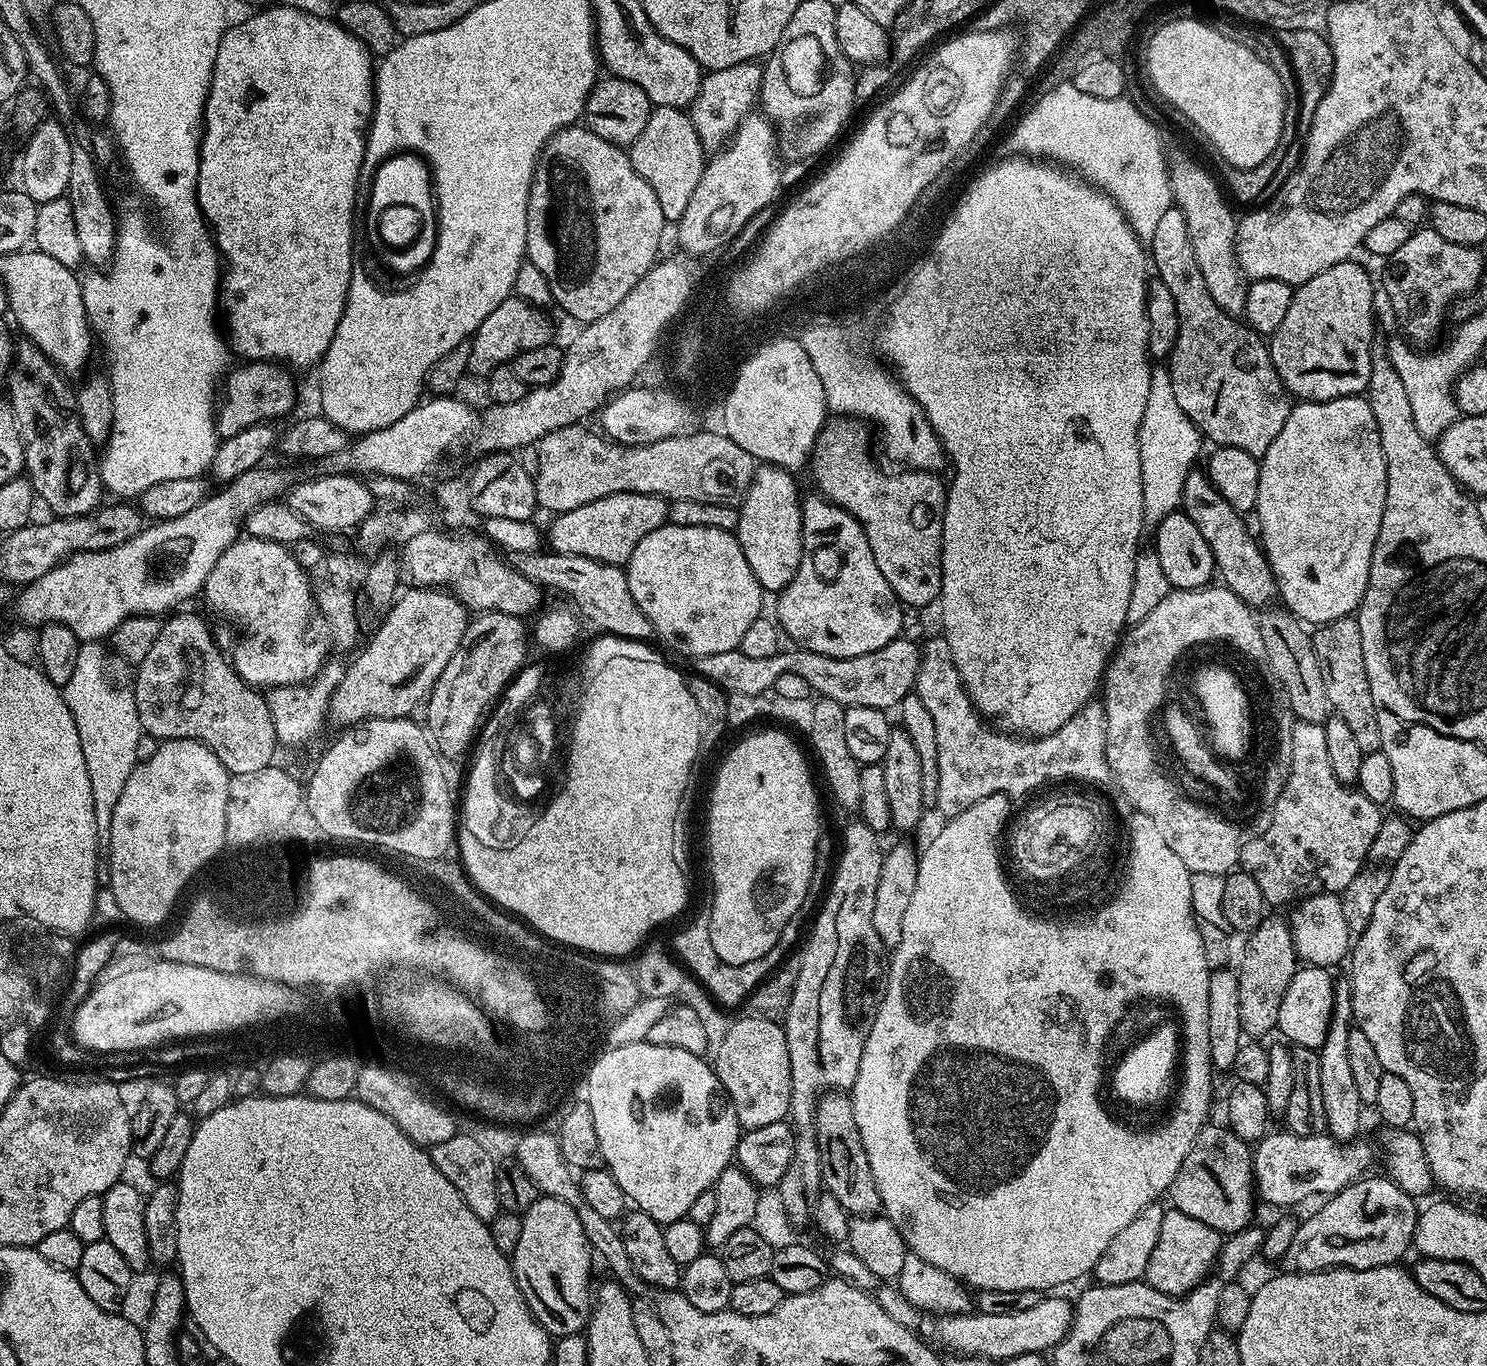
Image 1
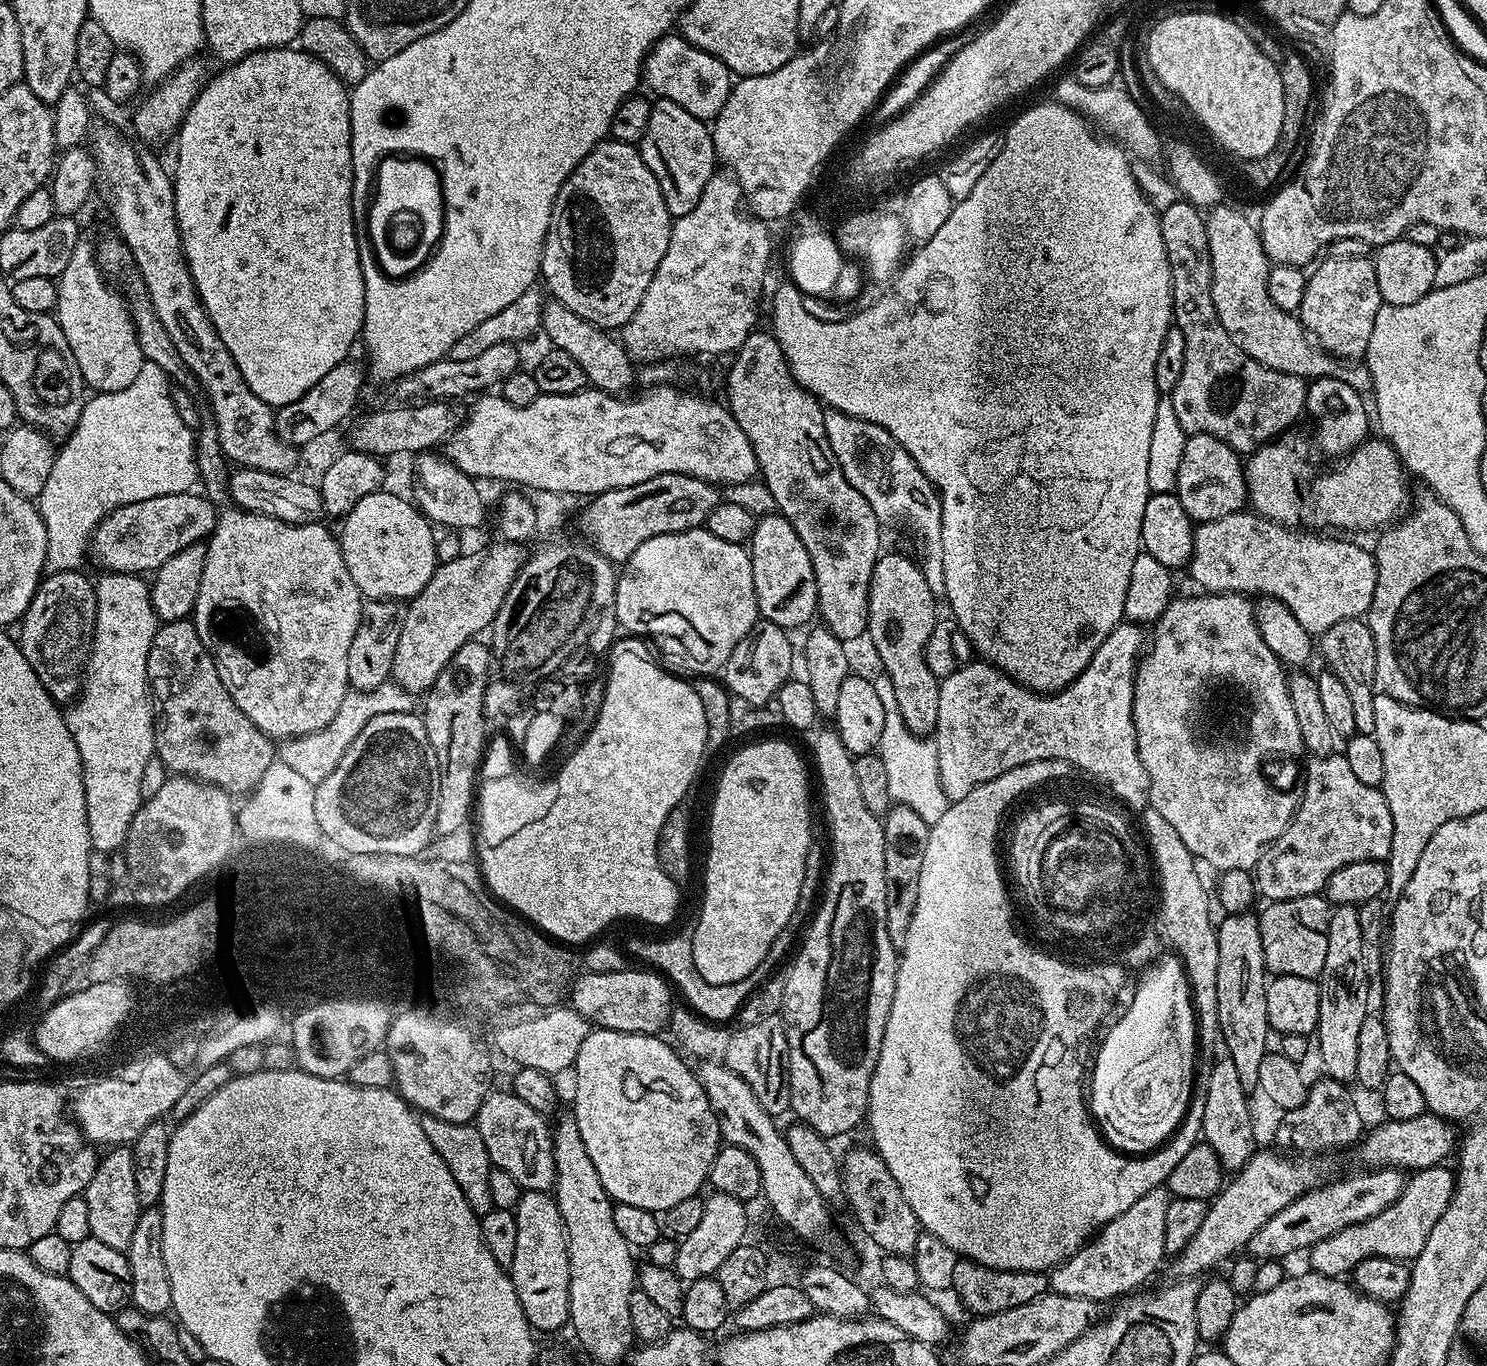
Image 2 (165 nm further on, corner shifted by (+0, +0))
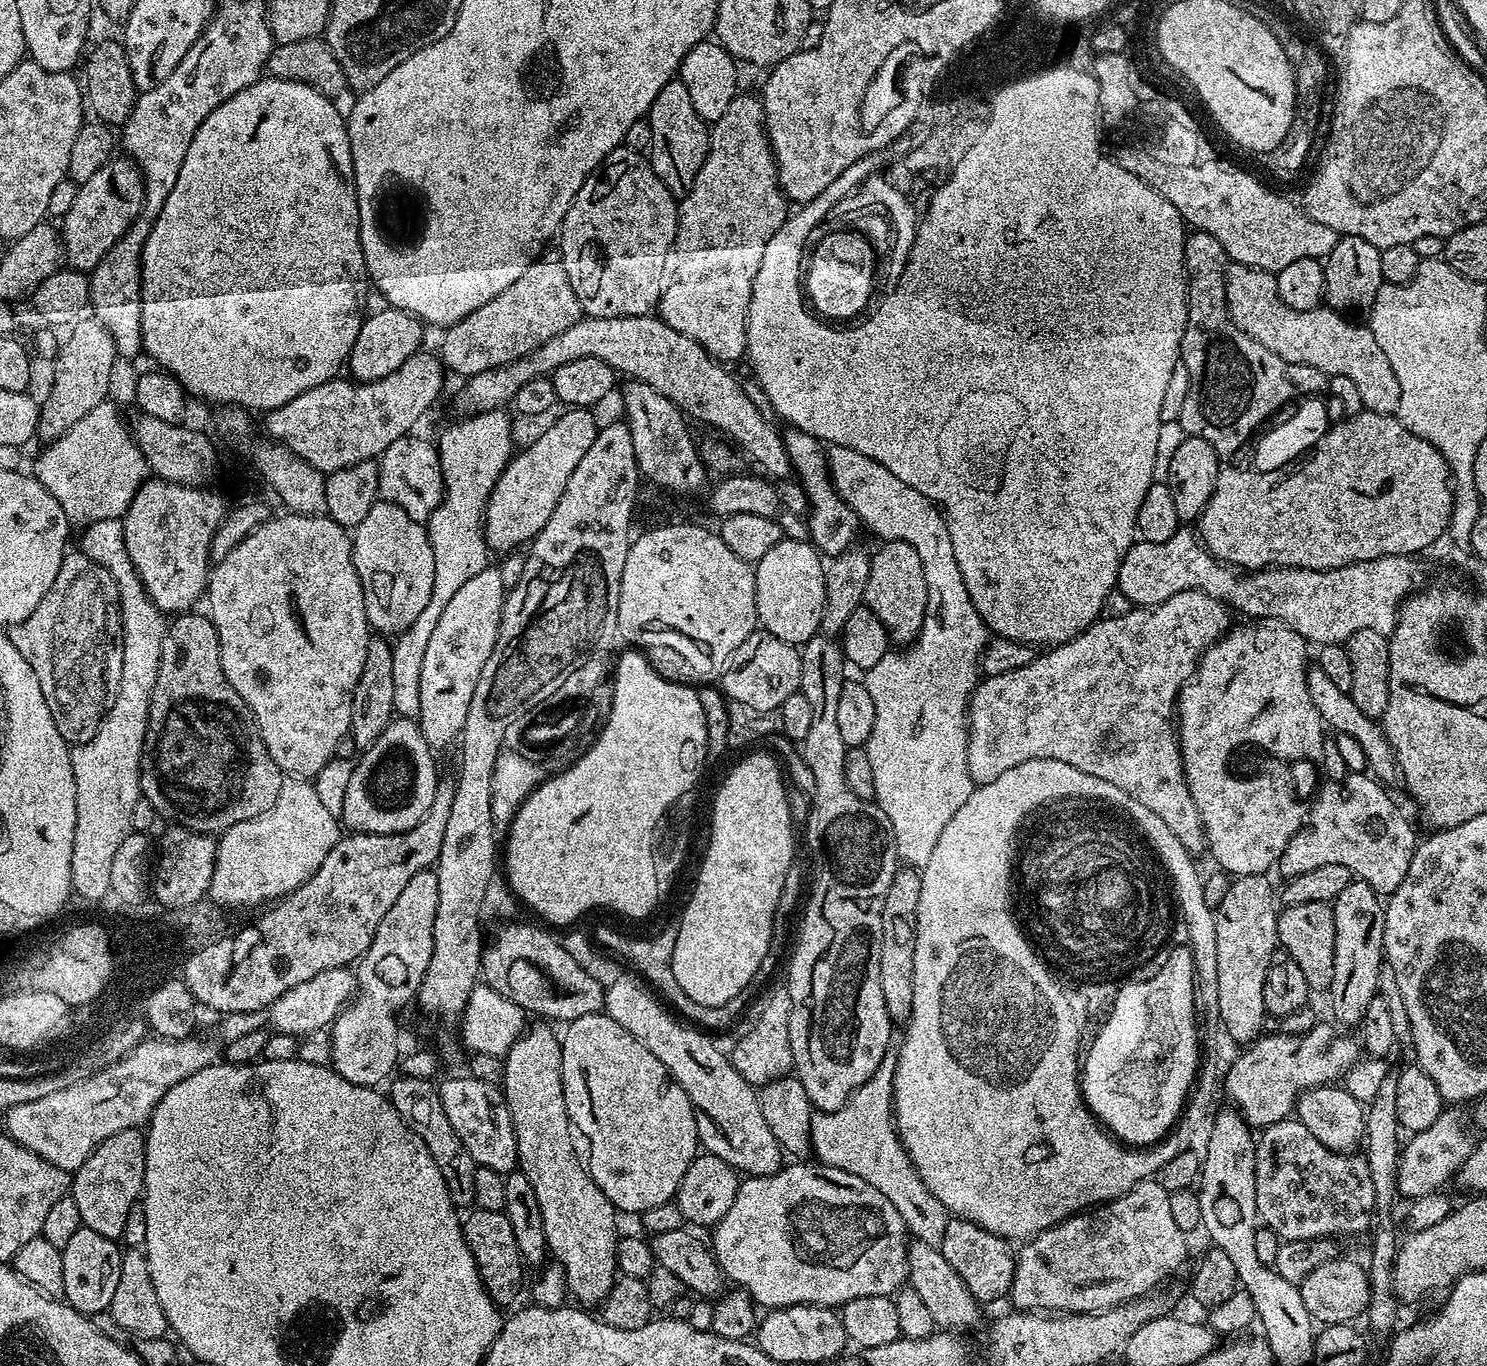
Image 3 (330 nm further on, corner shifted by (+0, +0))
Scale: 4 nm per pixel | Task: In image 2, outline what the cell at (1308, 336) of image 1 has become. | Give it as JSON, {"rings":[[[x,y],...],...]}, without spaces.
{"rings":[[[1324,258],[1311,269],[1298,315],[1316,343],[1331,356],[1356,362],[1368,355],[1370,333],[1374,331],[1374,318],[1378,318],[1381,303],[1378,274],[1371,259]]]}

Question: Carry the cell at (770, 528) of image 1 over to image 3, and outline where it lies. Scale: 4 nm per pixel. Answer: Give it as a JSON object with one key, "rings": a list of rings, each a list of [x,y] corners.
{"rings":[[[782,538],[767,554],[754,565],[756,573],[756,619],[763,631],[782,638],[782,642],[803,646],[809,638],[820,632],[822,610],[826,602],[824,589],[824,565],[821,553],[812,547],[808,540],[789,540]]]}

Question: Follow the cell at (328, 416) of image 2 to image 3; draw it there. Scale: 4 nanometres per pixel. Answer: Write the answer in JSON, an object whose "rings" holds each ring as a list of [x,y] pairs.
{"rings":[[[383,306],[376,313],[365,315],[362,330],[358,330],[358,338],[354,338],[354,350],[350,350],[346,365],[351,379],[362,383],[378,382],[378,378],[386,378],[386,374],[394,374],[406,358],[421,351],[426,325],[423,320],[411,316],[406,310]]]}

